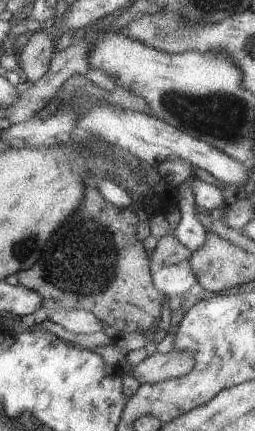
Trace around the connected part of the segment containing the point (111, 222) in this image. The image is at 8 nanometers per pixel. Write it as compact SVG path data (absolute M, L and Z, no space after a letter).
M87 184L85 198L80 208L74 212L74 218L64 222L62 228L54 232L36 266L18 273L19 285L38 292L48 312L56 309L83 309L94 314L102 322L104 335L113 340L130 332L145 334L159 324L165 296L154 287L149 252L137 236L138 221L136 212L114 206L102 197L96 186Z

